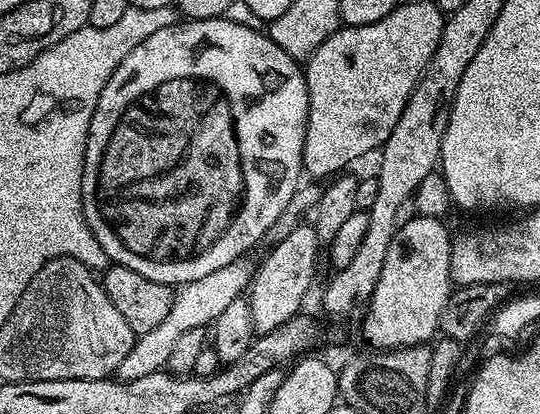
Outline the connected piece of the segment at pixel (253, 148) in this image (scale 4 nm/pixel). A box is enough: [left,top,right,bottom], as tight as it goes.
[81,17,309,285]

